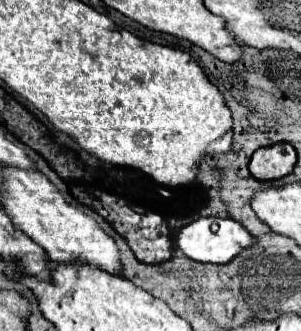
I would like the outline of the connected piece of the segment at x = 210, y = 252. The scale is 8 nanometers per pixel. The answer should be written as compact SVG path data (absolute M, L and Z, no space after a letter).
M199 218L185 228L181 228L175 236L175 246L183 250L189 258L197 262L209 264L229 264L235 256L239 256L245 248L255 246L257 240L251 236L237 220L233 218Z

